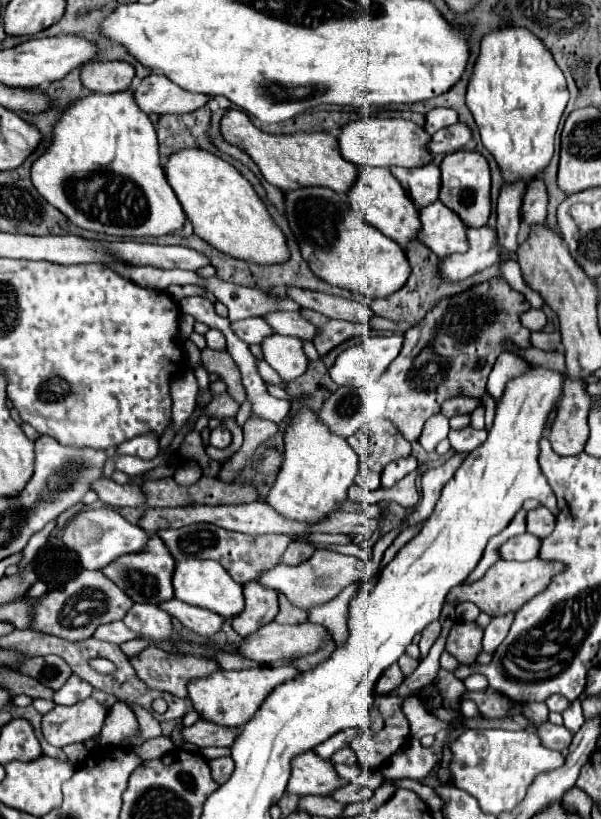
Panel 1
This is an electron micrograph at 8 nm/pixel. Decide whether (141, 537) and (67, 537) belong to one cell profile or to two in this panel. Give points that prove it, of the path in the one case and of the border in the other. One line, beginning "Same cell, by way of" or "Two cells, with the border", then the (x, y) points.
Same cell, by way of (122, 528), (88, 515)

